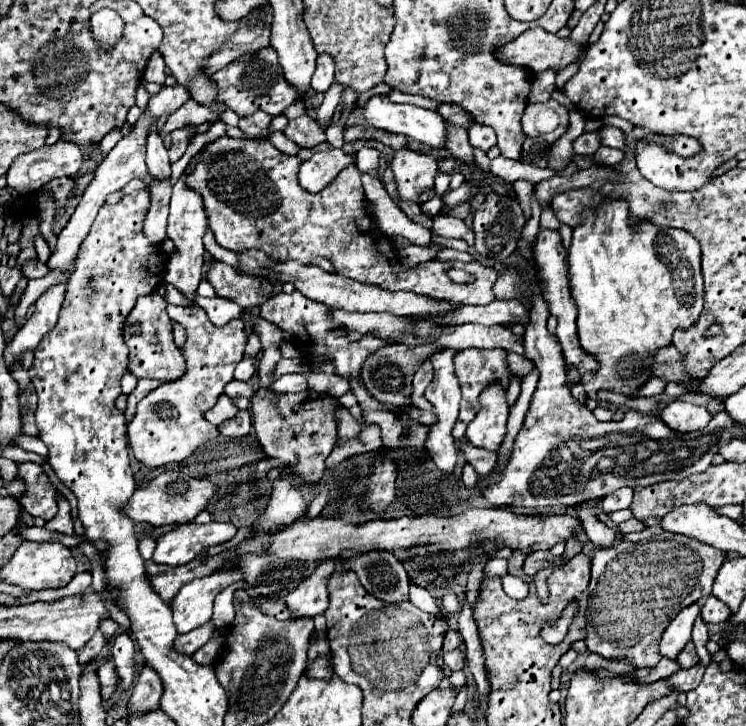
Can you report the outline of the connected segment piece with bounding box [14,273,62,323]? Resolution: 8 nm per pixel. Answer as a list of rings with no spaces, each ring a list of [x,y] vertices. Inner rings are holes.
[[[48,273],[46,277],[42,277],[42,279],[32,279],[30,283],[28,283],[28,289],[26,289],[26,293],[22,295],[22,301],[20,301],[20,305],[16,307],[16,323],[20,323],[24,317],[26,317],[26,311],[28,311],[28,307],[32,305],[32,303],[36,303],[36,299],[50,287],[50,285],[54,285],[54,283],[60,283],[62,279],[60,279],[60,273]]]

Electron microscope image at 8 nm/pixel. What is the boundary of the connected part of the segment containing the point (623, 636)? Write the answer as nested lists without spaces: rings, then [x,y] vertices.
[[[660,533],[630,543],[616,541],[592,559],[590,599],[586,607],[586,645],[604,659],[628,659],[634,669],[660,661],[658,641],[666,625],[686,607],[712,593],[714,577],[726,561],[726,551],[686,535]]]

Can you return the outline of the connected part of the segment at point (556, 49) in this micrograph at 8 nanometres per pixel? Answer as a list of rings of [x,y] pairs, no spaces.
[[[532,27],[516,41],[500,47],[496,57],[502,63],[522,65],[540,73],[546,69],[560,71],[570,63],[576,63],[584,49],[586,45],[578,45],[570,41],[570,37],[562,39],[558,35],[546,33],[542,27]]]

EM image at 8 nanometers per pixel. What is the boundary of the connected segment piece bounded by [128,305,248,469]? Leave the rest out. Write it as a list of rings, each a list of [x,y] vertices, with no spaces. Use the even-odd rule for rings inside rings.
[[[168,305],[168,315],[188,333],[188,341],[182,349],[182,355],[186,359],[186,373],[178,381],[162,383],[156,391],[146,395],[138,403],[134,421],[128,425],[132,453],[142,465],[150,469],[158,469],[168,463],[180,463],[202,443],[220,435],[218,427],[204,419],[204,413],[216,405],[218,395],[224,393],[226,383],[234,379],[234,369],[242,361],[248,341],[244,323],[240,319],[234,319],[224,327],[216,327],[206,317],[206,311],[198,305]]]

